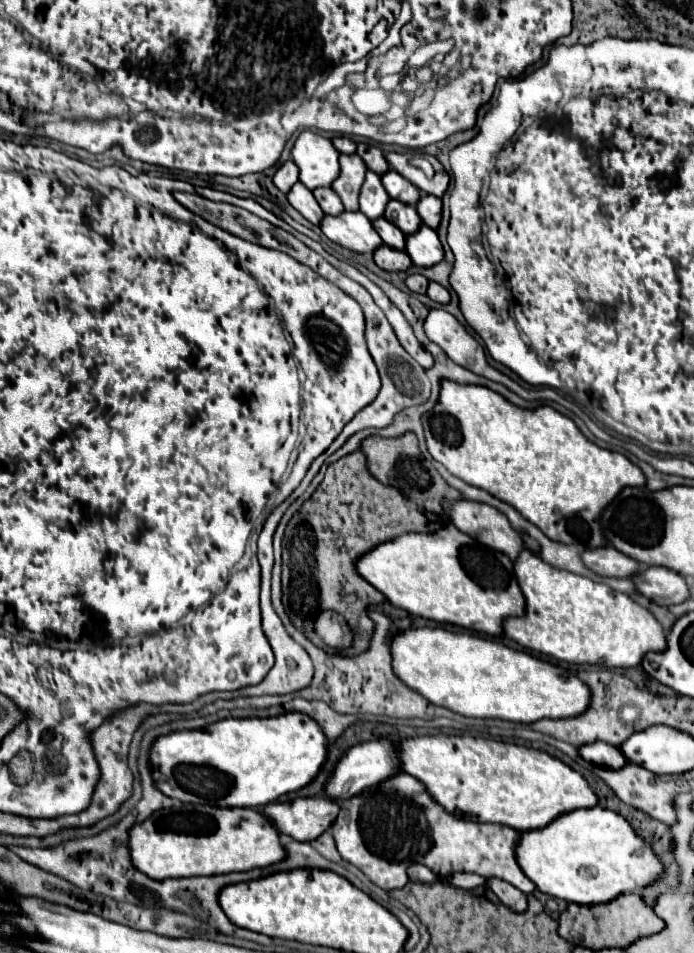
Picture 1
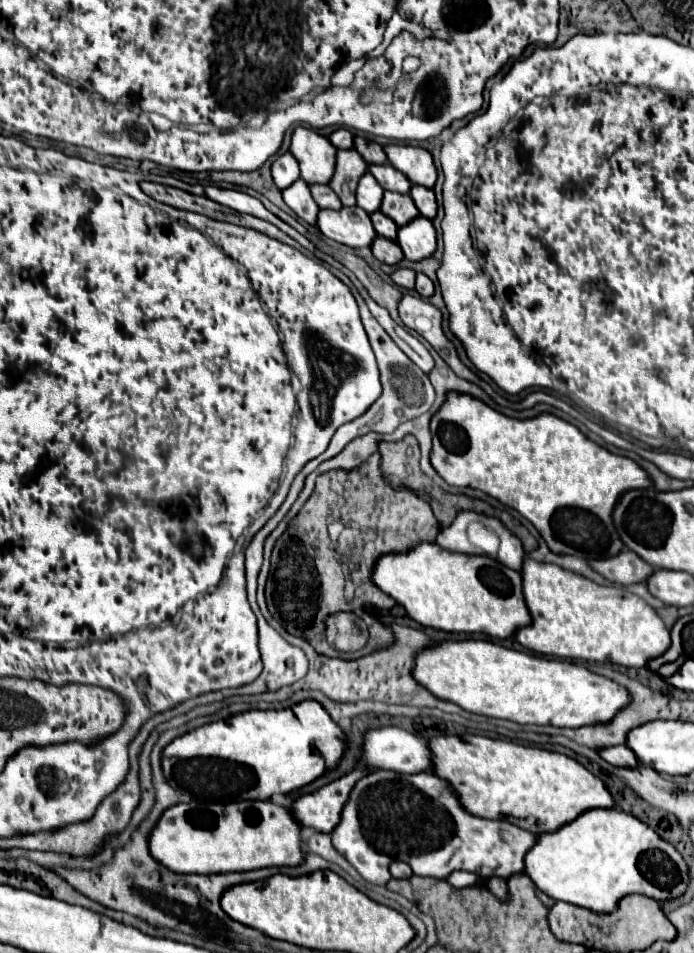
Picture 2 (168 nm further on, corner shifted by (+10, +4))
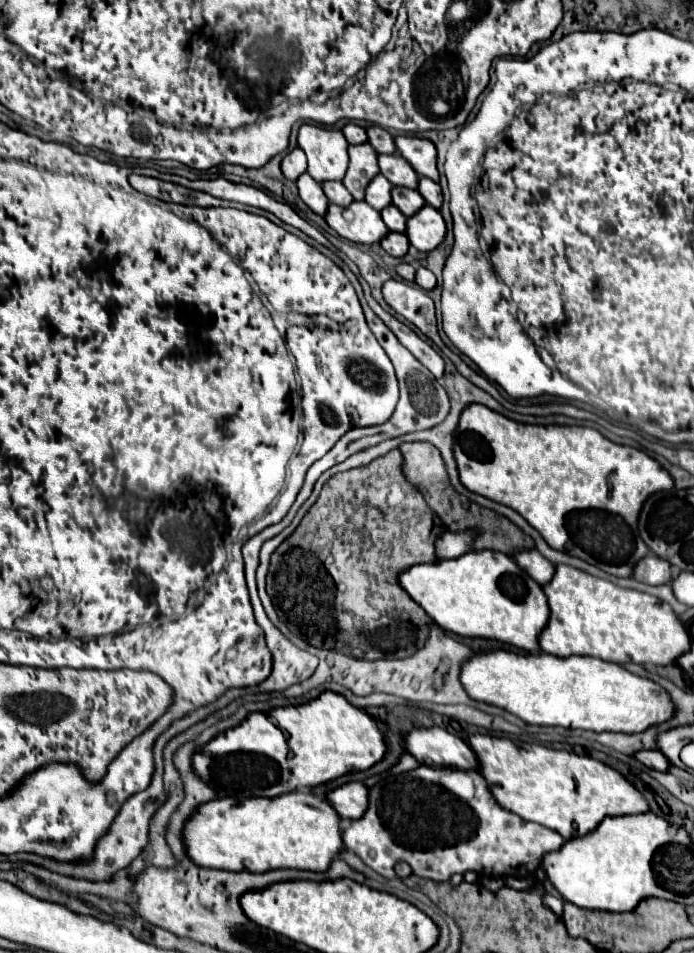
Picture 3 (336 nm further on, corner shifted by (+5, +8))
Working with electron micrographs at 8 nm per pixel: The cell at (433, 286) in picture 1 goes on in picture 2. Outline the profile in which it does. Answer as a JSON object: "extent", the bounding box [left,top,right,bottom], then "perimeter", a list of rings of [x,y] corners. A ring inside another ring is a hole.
{"extent":[416,274,434,298],"perimeter":[[[418,274],[416,276],[416,292],[422,298],[430,298],[434,294],[434,284],[432,284],[432,280],[426,274]]]}

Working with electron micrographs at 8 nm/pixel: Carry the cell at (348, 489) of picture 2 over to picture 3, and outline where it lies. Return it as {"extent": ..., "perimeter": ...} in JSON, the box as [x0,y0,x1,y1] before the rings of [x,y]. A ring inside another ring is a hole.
{"extent":[267,450,437,660],"perimeter":[[[391,450],[367,466],[331,476],[295,532],[271,554],[267,594],[281,622],[307,644],[367,660],[407,658],[425,646],[433,620],[399,586],[399,574],[415,564],[437,562],[433,510],[421,492],[405,480],[401,466],[403,454]],[[393,480],[405,486],[407,498],[403,510],[393,510],[383,502],[383,488]]]}

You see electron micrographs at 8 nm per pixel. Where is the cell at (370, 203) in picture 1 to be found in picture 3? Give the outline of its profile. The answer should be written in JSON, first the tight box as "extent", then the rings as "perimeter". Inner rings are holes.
{"extent":[365,174,391,210],"perimeter":[[[377,174],[371,184],[367,186],[365,192],[365,200],[375,208],[375,210],[383,210],[385,206],[391,204],[391,184],[383,174]]]}

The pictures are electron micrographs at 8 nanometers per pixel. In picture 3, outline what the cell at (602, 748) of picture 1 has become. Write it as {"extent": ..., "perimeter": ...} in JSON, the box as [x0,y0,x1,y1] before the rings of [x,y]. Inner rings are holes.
{"extent":[635,750,671,772],"perimeter":[[[657,750],[637,752],[635,758],[637,758],[639,762],[643,762],[645,766],[649,766],[649,768],[653,768],[653,770],[659,770],[659,772],[667,772],[669,766],[671,766],[671,762],[669,762],[661,752],[657,752]]]}

